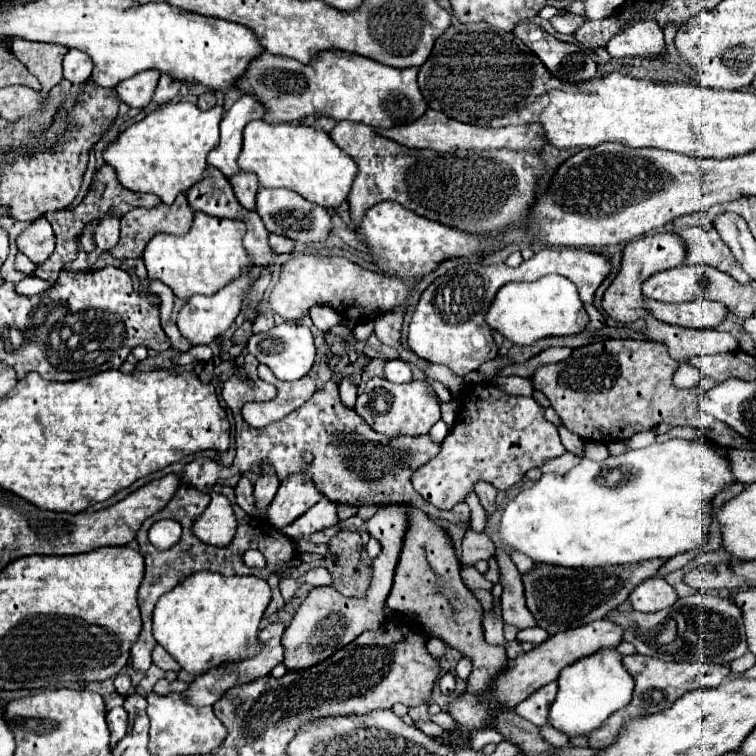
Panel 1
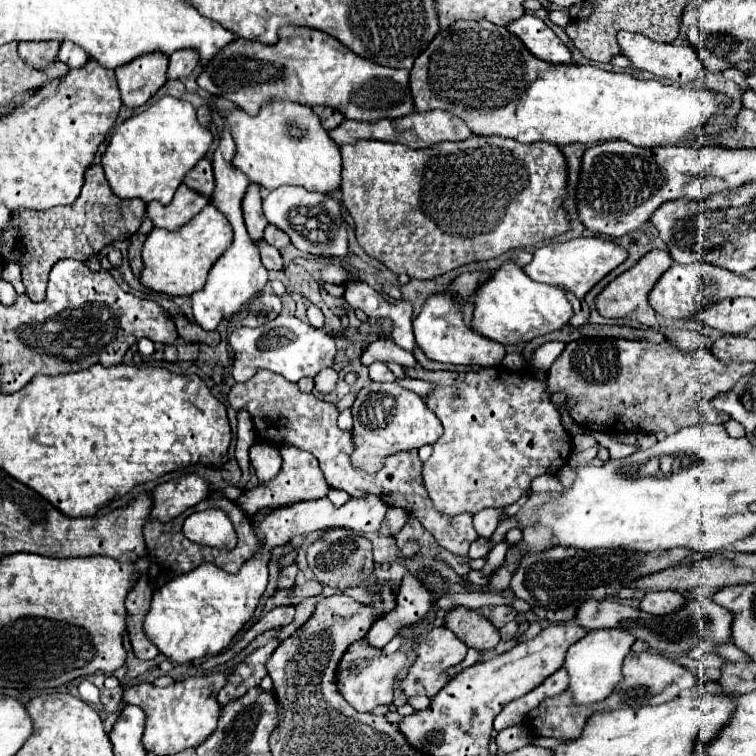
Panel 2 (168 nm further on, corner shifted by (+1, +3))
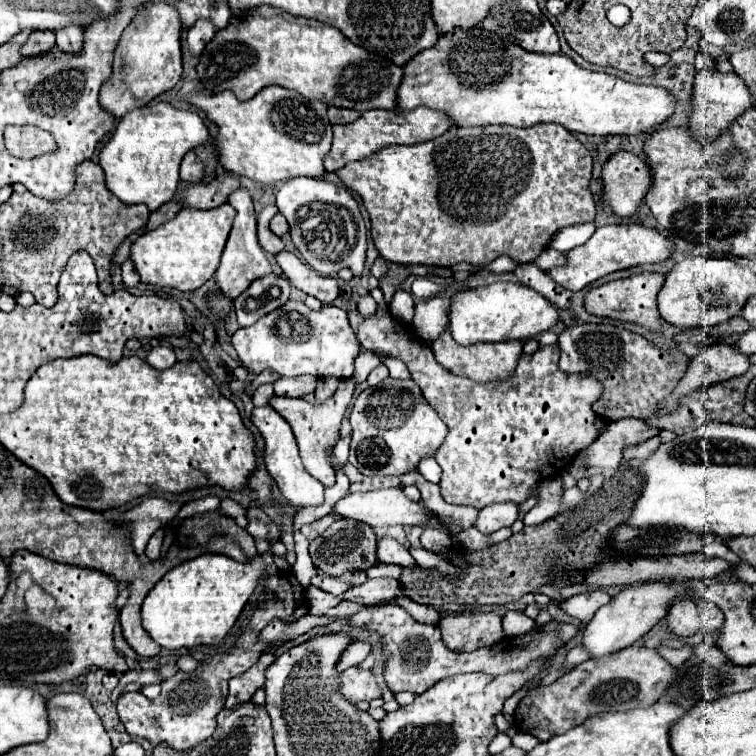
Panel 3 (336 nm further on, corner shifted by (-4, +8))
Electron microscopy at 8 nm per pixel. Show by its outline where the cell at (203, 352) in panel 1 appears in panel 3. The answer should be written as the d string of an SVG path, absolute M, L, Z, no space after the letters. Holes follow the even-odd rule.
M158 346L158 348L152 348L148 352L148 364L154 366L154 368L168 368L168 366L174 366L176 362L176 354L172 348L168 346Z

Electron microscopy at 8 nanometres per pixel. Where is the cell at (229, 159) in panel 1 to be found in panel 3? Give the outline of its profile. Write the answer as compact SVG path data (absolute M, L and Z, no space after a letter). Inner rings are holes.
M238 188L228 196L228 202L236 208L238 214L236 214L234 226L230 230L230 236L228 236L220 266L218 266L216 274L214 274L214 282L216 282L218 290L220 290L220 294L228 296L230 300L236 300L242 292L246 292L246 288L254 280L268 276L272 272L272 264L268 262L268 256L266 256L266 252L262 250L262 246L258 244L258 238L256 238L256 214L254 214L250 192L246 188Z

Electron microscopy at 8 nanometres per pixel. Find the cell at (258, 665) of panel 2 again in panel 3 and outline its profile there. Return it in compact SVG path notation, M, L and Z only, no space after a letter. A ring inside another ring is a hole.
M264 652L260 656L260 660L244 674L234 677L229 681L229 693L226 698L226 706L236 706L238 702L248 702L254 692L264 686L266 678L264 678L264 672L266 668L276 660L276 656L272 652Z

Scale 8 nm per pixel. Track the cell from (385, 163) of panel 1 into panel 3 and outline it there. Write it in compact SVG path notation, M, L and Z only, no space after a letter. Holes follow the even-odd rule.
M542 124L542 126L534 126L530 130L518 130L514 126L478 126L478 128L452 128L446 134L438 136L436 140L424 142L424 144L412 144L412 146L402 146L402 144L394 144L394 146L386 146L374 154L370 154L368 158L356 160L346 164L344 168L336 170L336 176L342 180L342 184L350 190L354 190L360 198L364 208L370 214L370 234L374 240L374 246L378 248L380 256L386 258L388 262L394 262L398 266L410 266L410 264L424 264L424 266L442 266L442 268L452 268L460 262L468 262L474 266L486 266L490 264L494 258L498 258L500 254L508 254L512 256L518 264L524 262L532 262L550 242L550 238L566 228L566 226L574 226L574 224L586 224L592 222L596 216L596 208L594 208L594 200L592 194L588 190L588 182L592 176L592 158L590 152L570 134L566 132L564 126L558 124Z

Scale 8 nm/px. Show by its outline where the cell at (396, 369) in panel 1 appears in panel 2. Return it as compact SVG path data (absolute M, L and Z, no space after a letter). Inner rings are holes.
M371 363L369 377L371 377L371 381L395 381L395 375L387 369L385 363Z

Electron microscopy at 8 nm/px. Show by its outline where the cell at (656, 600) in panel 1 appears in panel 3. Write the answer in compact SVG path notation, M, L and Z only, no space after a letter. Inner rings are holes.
M690 598L676 600L668 610L668 624L676 634L690 636L700 630L700 618L698 618L698 606Z

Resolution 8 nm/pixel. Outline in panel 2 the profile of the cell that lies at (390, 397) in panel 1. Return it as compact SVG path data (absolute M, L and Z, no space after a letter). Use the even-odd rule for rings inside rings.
M371 383L357 393L355 403L351 405L353 415L353 439L355 449L351 455L353 467L373 473L383 467L383 459L389 455L397 455L401 451L419 449L423 445L433 445L441 437L441 421L433 411L427 409L423 399L399 387L397 383Z

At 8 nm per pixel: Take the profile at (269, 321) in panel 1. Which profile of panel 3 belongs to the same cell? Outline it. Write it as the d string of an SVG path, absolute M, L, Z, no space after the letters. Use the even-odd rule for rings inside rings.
M270 274L266 278L258 278L246 294L240 294L234 300L234 310L240 326L250 326L258 322L262 316L278 310L290 300L290 282L284 276Z

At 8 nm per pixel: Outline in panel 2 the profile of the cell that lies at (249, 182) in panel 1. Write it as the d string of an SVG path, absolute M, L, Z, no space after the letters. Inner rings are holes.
M251 183L247 193L245 193L243 217L245 217L245 225L247 225L247 231L249 231L251 239L255 243L263 241L263 231L269 225L269 221L265 219L263 209L261 209L261 195L259 195L259 185L257 183Z

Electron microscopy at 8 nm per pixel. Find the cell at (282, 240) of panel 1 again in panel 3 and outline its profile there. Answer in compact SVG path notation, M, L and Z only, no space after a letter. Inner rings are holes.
M276 214L276 216L272 218L272 222L270 222L270 230L272 230L276 236L284 236L284 234L288 232L288 222L286 222L286 218L284 218L282 214Z

